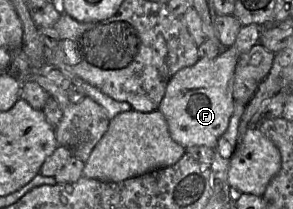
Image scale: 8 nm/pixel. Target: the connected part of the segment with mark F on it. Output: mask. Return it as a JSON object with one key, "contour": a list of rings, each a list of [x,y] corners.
{"contour":[[[257,24],[242,26],[234,44],[223,48],[216,58],[199,58],[194,65],[180,69],[172,76],[159,110],[167,120],[174,141],[185,148],[194,145],[216,147],[235,109],[233,92],[236,64],[242,54],[260,43],[261,28]]]}

